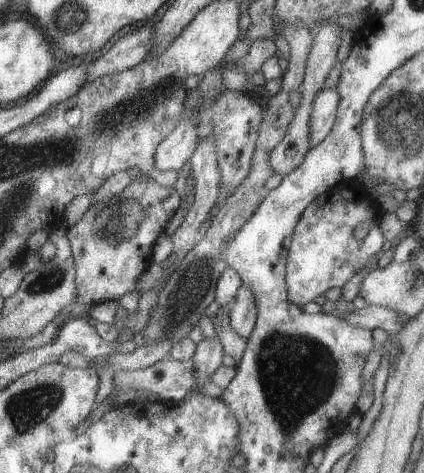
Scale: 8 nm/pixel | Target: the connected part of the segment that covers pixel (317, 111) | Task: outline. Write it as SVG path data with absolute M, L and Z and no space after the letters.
M321 89L313 99L309 113L309 149L315 147L332 128L336 119L336 107L339 95L333 89Z

